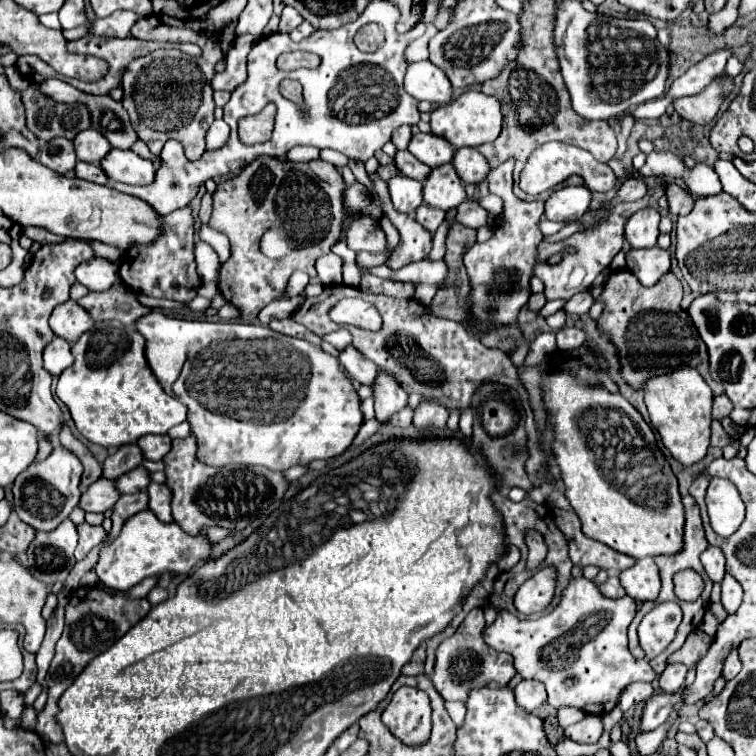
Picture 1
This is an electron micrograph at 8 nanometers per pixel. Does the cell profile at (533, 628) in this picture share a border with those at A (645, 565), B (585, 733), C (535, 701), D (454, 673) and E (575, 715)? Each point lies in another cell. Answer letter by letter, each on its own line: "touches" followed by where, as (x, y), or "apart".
A: touches (632, 598)
B: touches (594, 714)
C: touches (541, 682)
D: touches (498, 650)
E: touches (574, 707)

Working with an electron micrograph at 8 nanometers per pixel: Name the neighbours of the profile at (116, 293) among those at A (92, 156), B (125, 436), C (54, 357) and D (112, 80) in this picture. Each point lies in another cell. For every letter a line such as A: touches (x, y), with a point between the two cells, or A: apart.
A: apart
B: touches (115, 319)
C: apart
D: apart

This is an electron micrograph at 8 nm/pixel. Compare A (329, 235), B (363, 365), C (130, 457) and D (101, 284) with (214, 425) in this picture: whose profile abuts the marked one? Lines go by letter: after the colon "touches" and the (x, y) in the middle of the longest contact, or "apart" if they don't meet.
A: touches (246, 323)
B: touches (346, 372)
C: apart
D: apart

